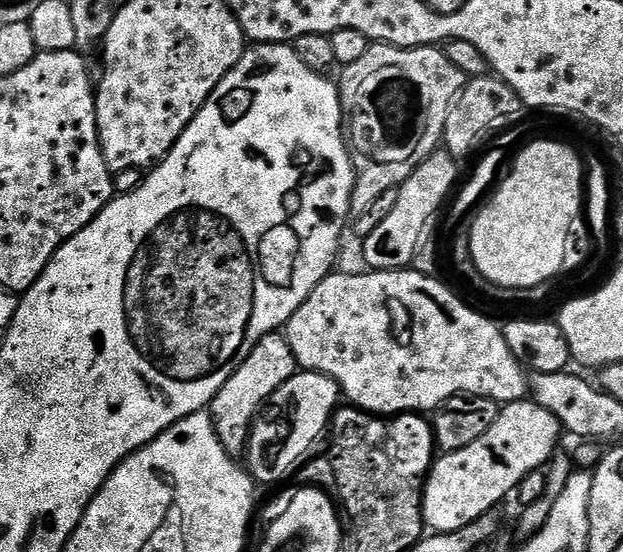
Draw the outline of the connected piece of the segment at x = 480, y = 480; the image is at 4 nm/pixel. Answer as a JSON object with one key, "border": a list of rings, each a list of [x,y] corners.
{"border":[[[524,399],[521,401],[506,402],[500,408],[499,417],[469,447],[461,447],[452,453],[443,453],[431,466],[427,475],[427,484],[423,486],[423,520],[426,528],[431,533],[456,533],[461,527],[472,525],[477,518],[492,512],[507,496],[514,494],[519,484],[525,479],[525,475],[542,470],[555,456],[559,445],[559,433],[561,426],[559,420],[545,407],[536,405],[534,400]]]}

